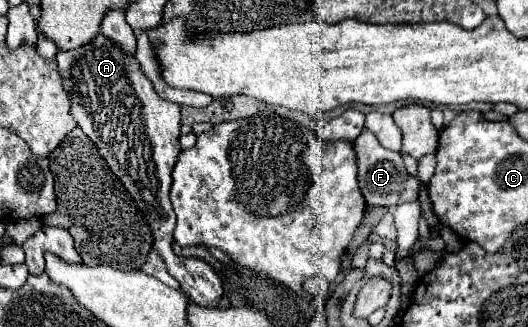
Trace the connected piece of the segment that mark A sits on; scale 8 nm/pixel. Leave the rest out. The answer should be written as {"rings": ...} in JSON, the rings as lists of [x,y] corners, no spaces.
{"rings":[[[98,34],[92,42],[56,54],[64,86],[72,92],[72,116],[84,134],[98,146],[110,170],[120,178],[152,232],[152,248],[162,256],[166,270],[182,284],[184,294],[196,304],[218,306],[224,294],[220,278],[198,258],[182,258],[172,250],[176,214],[168,198],[170,172],[180,154],[180,106],[160,100],[134,58],[128,58],[112,40]]]}

